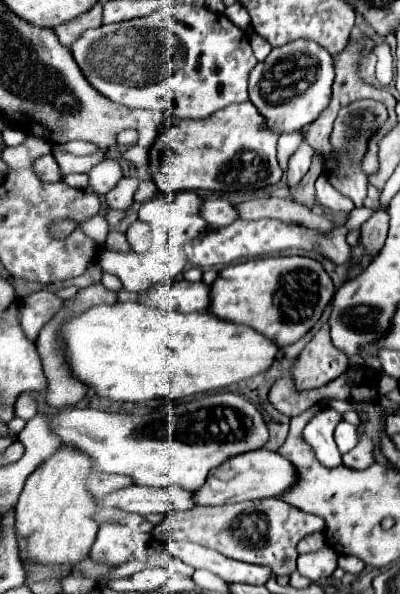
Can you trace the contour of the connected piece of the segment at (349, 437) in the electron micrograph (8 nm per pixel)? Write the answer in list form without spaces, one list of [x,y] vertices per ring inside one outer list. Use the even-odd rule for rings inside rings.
[[[347,421],[341,423],[341,425],[335,429],[335,441],[337,441],[337,447],[339,447],[342,455],[351,451],[351,447],[355,447],[355,445],[359,443],[357,427],[349,425]]]

